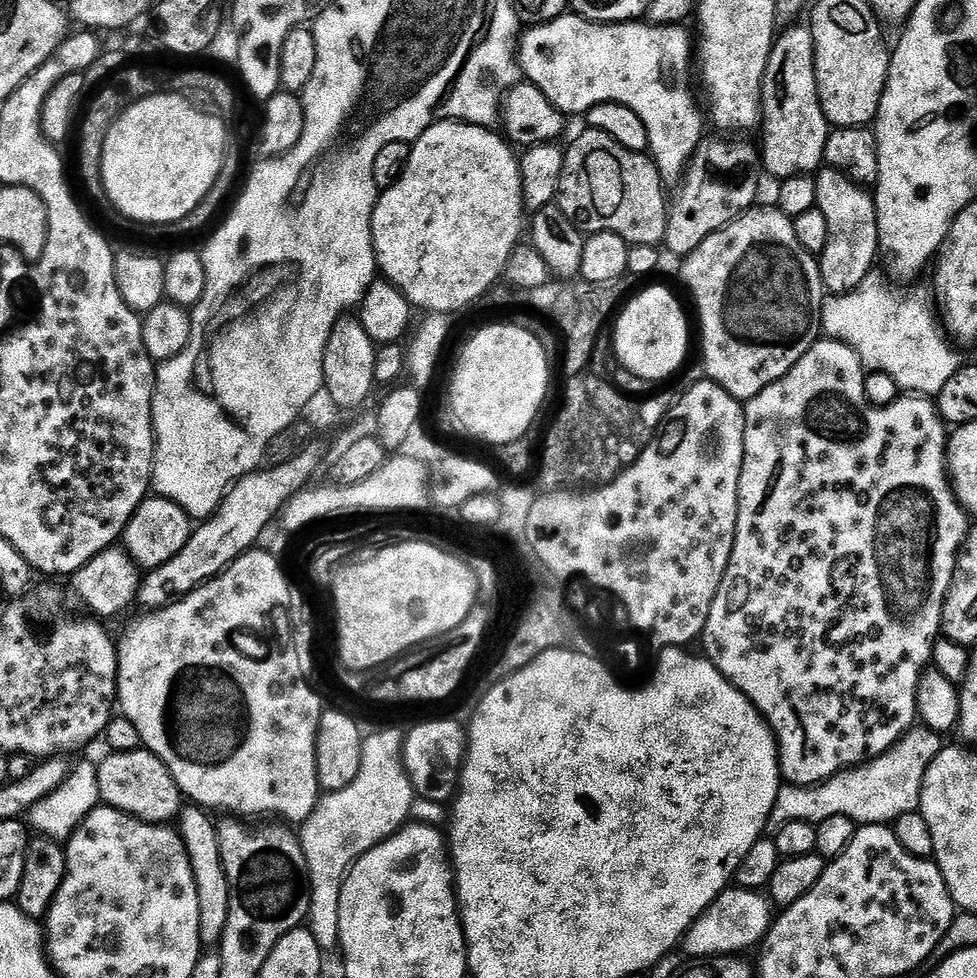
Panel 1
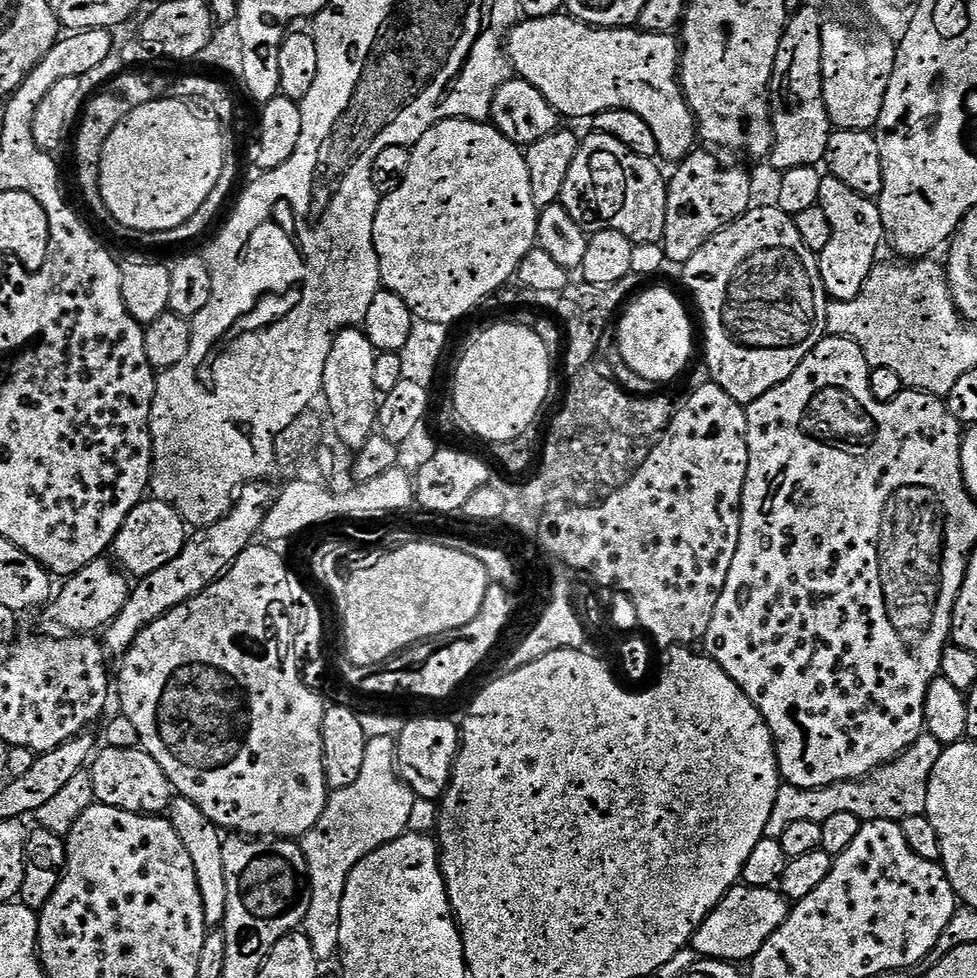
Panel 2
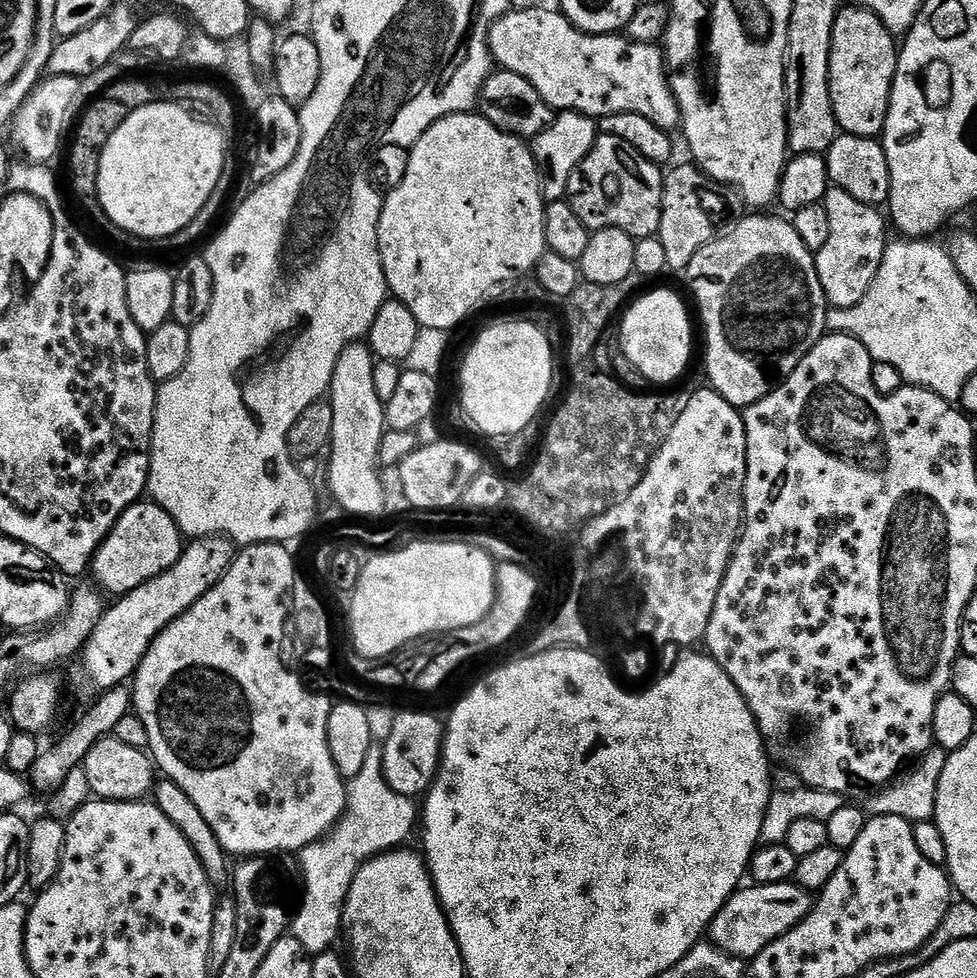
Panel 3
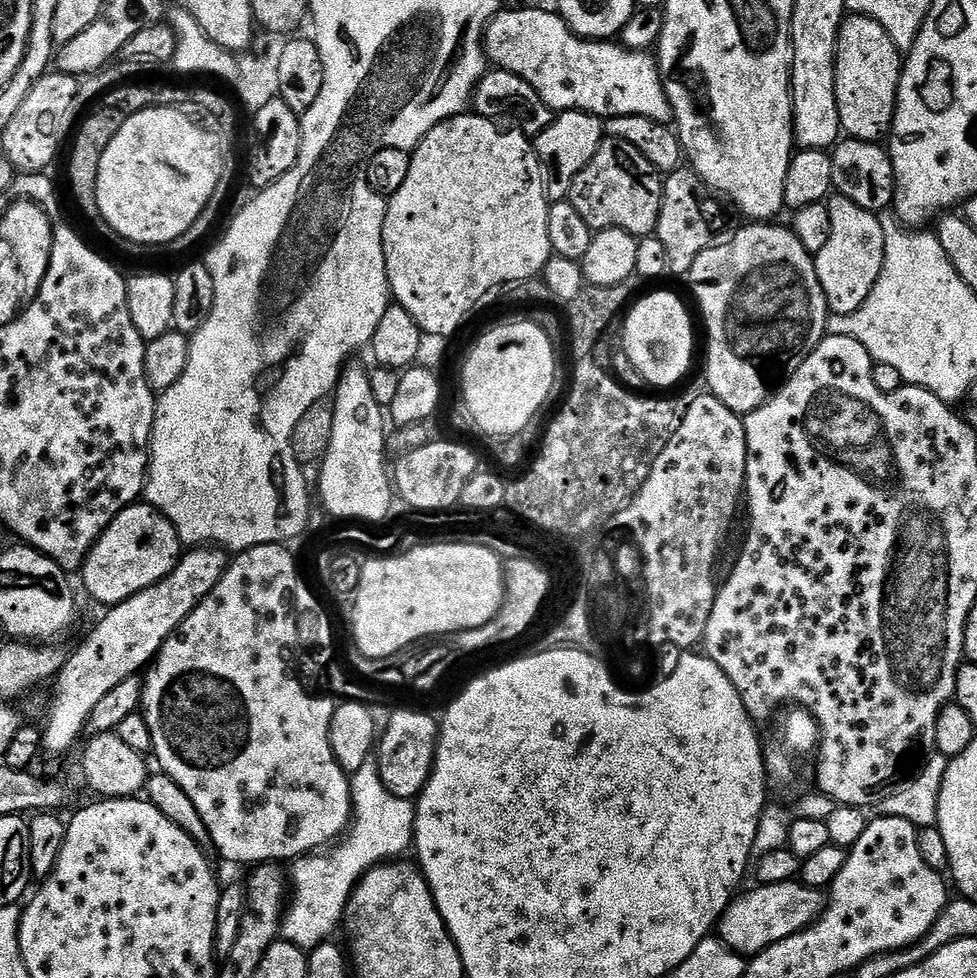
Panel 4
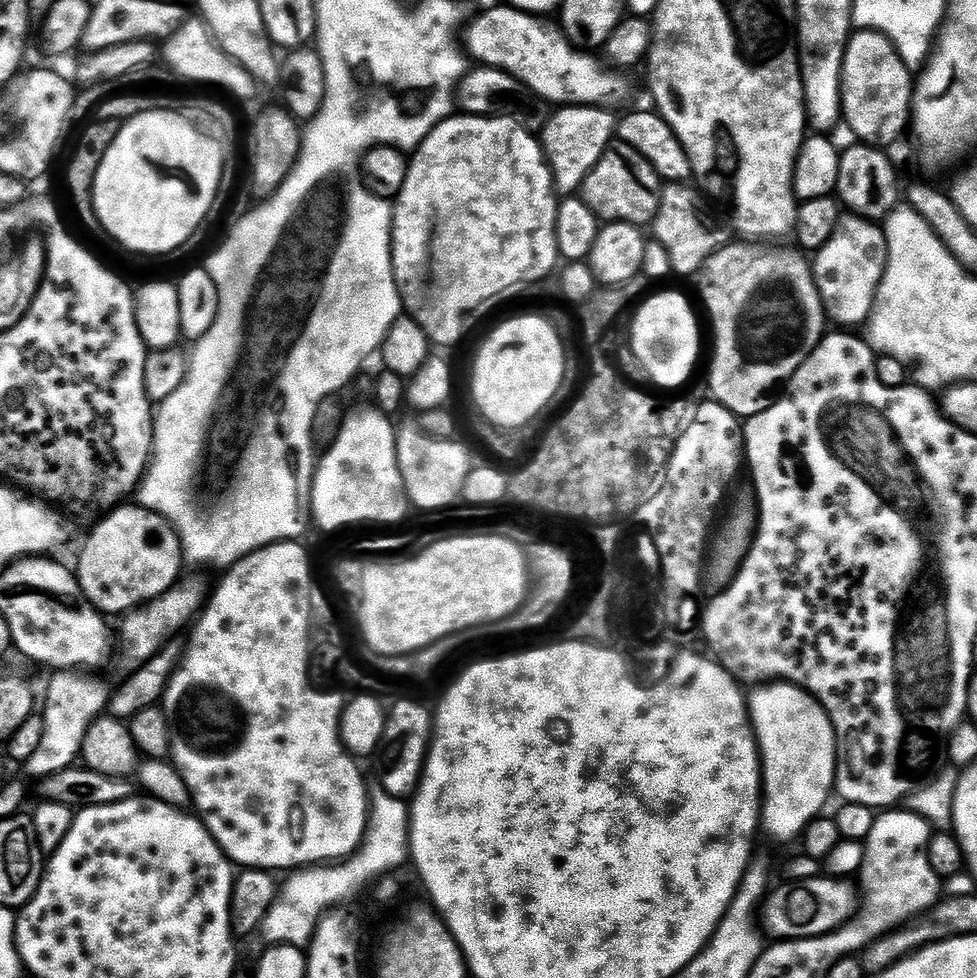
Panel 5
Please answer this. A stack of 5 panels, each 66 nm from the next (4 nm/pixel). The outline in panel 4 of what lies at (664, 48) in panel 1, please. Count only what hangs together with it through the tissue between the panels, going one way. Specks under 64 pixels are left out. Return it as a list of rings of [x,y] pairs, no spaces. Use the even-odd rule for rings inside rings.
[[[516,8],[513,12],[501,10],[484,29],[484,51],[497,69],[518,74],[542,98],[542,102],[557,113],[589,112],[592,116],[641,116],[659,124],[672,120],[672,107],[660,81],[660,66],[655,55],[644,50],[624,47],[620,42],[586,40],[568,27],[563,16],[540,8]]]

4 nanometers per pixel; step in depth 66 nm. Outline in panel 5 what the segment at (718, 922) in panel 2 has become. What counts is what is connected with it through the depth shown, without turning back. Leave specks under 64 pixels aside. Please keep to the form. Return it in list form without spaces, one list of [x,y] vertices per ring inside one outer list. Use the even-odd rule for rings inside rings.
[[[827,874],[815,876],[812,880],[783,882],[769,891],[762,905],[763,931],[776,936],[777,941],[805,940],[824,936],[848,922],[858,904],[858,896],[847,879],[833,878]]]

